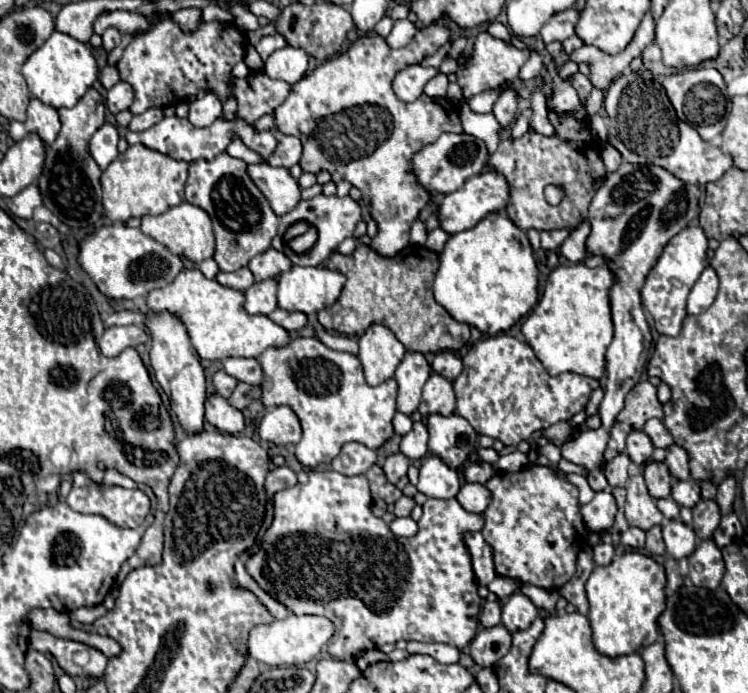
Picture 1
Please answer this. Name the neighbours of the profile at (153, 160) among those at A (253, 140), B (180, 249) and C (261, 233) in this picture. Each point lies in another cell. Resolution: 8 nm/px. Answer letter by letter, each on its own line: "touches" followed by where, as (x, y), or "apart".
A: touches (160, 152)
B: touches (164, 211)
C: touches (186, 181)

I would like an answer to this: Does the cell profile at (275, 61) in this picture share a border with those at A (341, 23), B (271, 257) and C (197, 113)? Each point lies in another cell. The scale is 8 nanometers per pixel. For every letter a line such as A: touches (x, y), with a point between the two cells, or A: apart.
A: touches (300, 48)
B: apart
C: apart

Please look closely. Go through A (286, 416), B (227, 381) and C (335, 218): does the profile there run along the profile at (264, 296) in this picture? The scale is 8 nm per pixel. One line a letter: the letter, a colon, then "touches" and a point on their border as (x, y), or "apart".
A: apart
B: apart
C: apart

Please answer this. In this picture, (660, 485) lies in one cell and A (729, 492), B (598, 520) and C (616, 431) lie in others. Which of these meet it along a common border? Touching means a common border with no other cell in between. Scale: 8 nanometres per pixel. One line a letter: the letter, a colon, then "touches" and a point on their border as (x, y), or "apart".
A: apart
B: apart
C: apart

